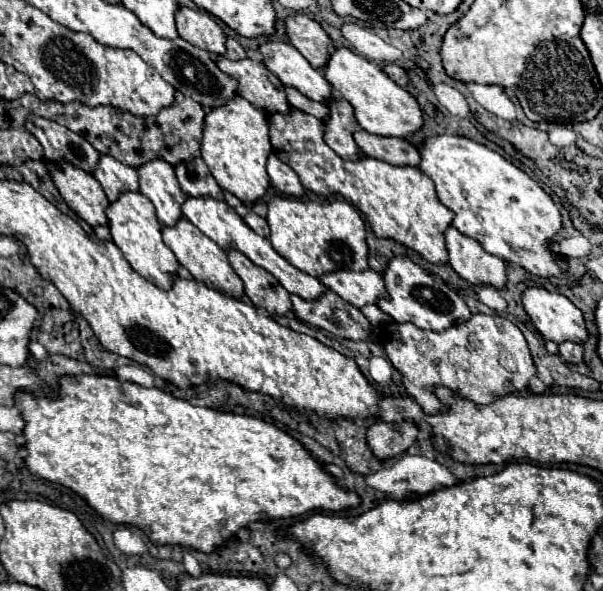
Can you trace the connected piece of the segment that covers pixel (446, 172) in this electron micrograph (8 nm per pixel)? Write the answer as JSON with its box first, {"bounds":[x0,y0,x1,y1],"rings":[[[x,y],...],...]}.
{"bounds":[419,136,567,278],"rings":[[[435,136],[425,140],[425,144],[419,148],[421,152],[421,164],[419,170],[427,174],[437,190],[439,200],[455,212],[453,226],[477,240],[485,252],[501,258],[507,264],[517,264],[525,268],[529,274],[537,278],[561,278],[567,272],[567,262],[561,254],[557,254],[551,248],[553,236],[563,228],[563,218],[559,206],[553,202],[553,198],[521,168],[505,160],[501,154],[489,150],[483,144],[477,144],[463,136]]]}

